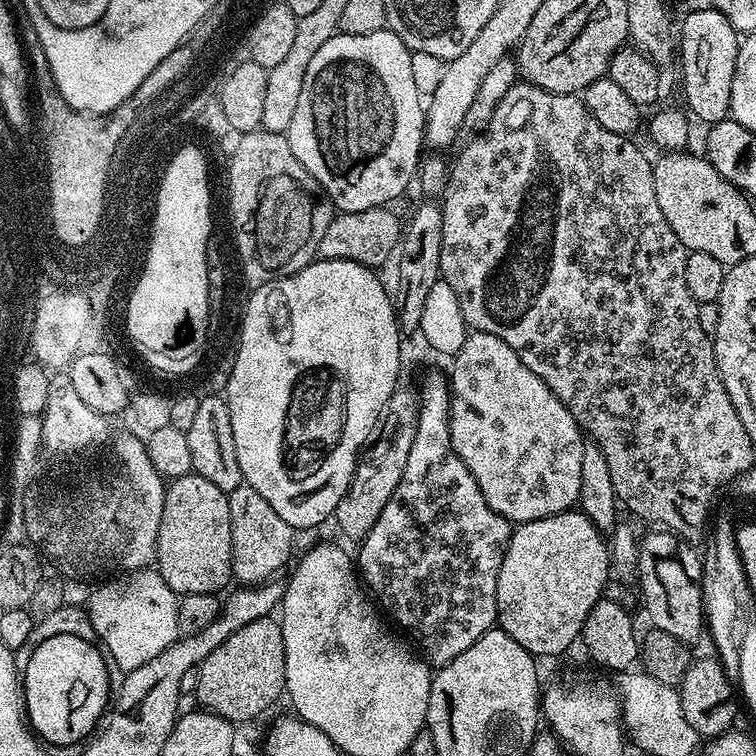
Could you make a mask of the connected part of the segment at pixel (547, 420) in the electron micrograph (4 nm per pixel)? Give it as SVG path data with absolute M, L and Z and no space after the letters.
M469 331L465 344L451 361L450 395L450 438L452 450L462 458L466 470L474 474L482 498L498 514L502 514L513 525L525 524L557 516L575 509L582 486L582 450L586 443L576 419L562 406L562 402L548 389L546 382L539 380L494 334Z

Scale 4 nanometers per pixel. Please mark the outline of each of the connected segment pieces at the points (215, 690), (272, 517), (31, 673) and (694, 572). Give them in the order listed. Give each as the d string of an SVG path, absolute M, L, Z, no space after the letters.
M263 616L247 626L242 626L242 630L237 630L214 650L196 668L198 674L198 686L194 693L199 707L205 712L226 718L233 726L241 726L247 720L256 720L279 696L285 695L286 689L286 646L282 642L282 630L280 629L279 619L272 616Z
M239 484L228 493L230 534L232 535L232 574L244 586L263 584L277 575L276 571L292 556L294 529L270 507L270 502L249 484Z
M74 634L46 638L46 642L30 654L30 666L22 673L26 720L35 735L49 745L79 745L101 723L109 707L108 668L105 653L88 640L74 638Z
M652 530L643 533L637 554L638 583L644 608L652 619L651 627L665 632L692 646L706 628L703 600L702 556L691 543L680 539L674 532Z

